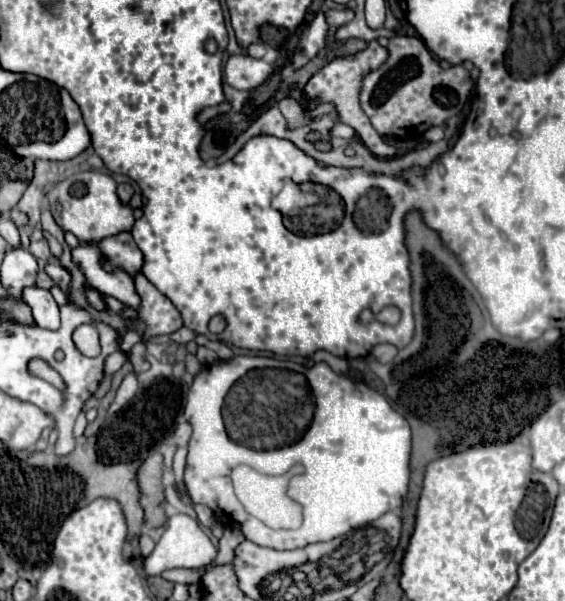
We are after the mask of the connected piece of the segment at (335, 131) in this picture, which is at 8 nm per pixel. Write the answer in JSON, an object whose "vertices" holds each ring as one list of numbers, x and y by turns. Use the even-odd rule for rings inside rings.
{"vertices":[[336,122,336,124,330,128,330,136,338,136,338,138,354,138,356,132,354,132,350,126,346,126,346,124,342,124,342,122]]}

